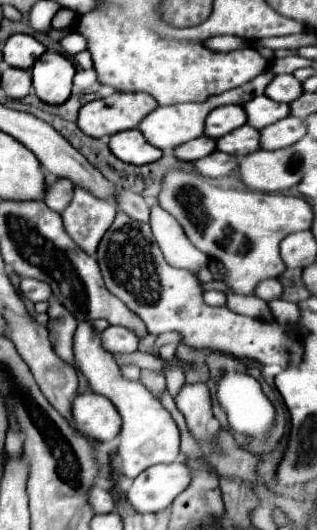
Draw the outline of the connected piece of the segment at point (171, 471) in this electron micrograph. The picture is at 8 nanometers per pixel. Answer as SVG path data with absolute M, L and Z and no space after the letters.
M183 461L169 465L153 465L135 477L127 491L127 499L139 513L155 513L173 503L191 483L191 469Z

